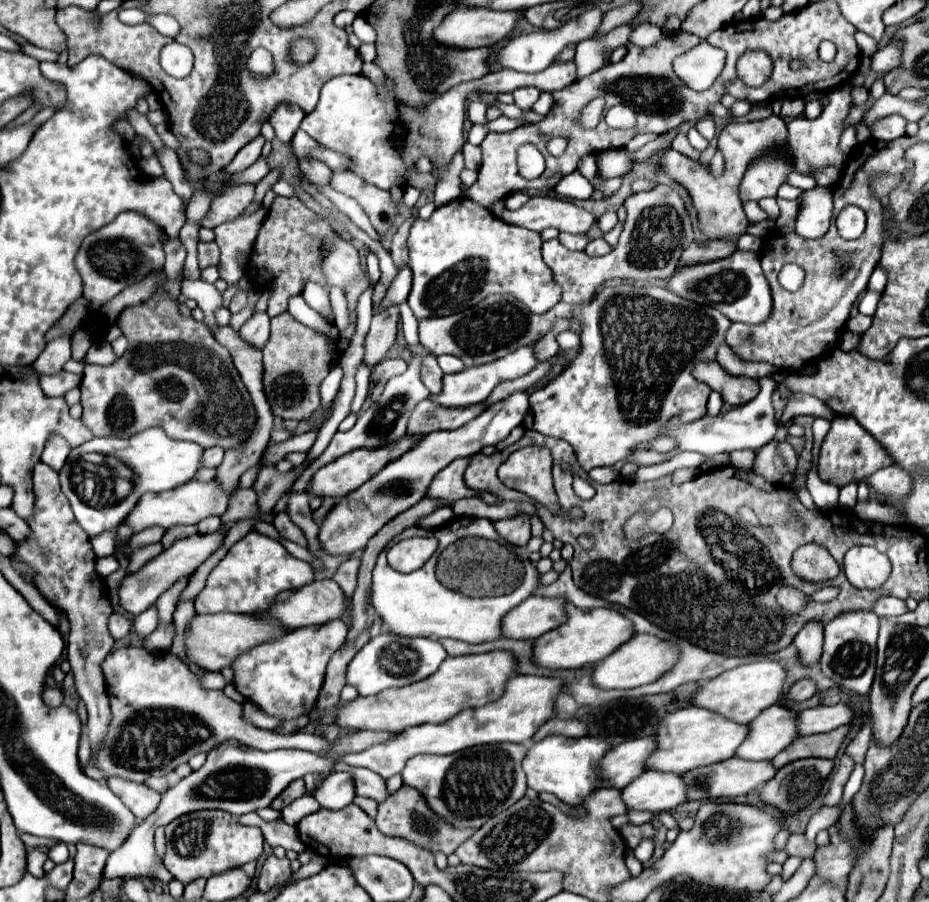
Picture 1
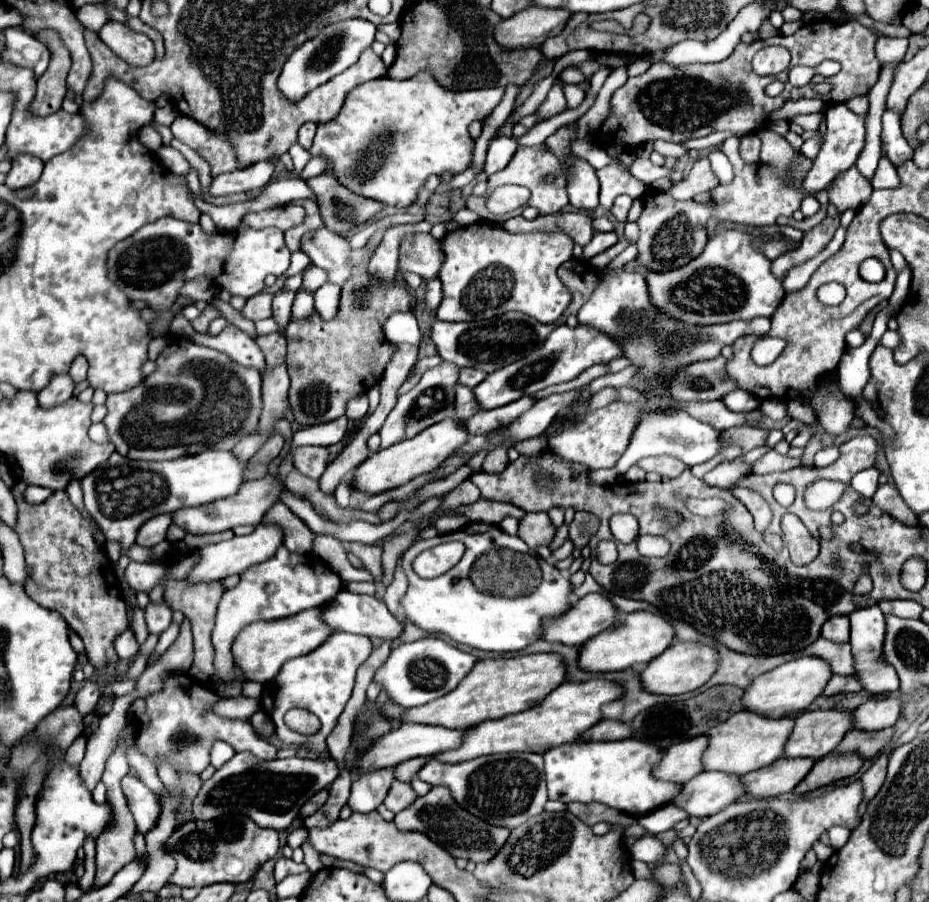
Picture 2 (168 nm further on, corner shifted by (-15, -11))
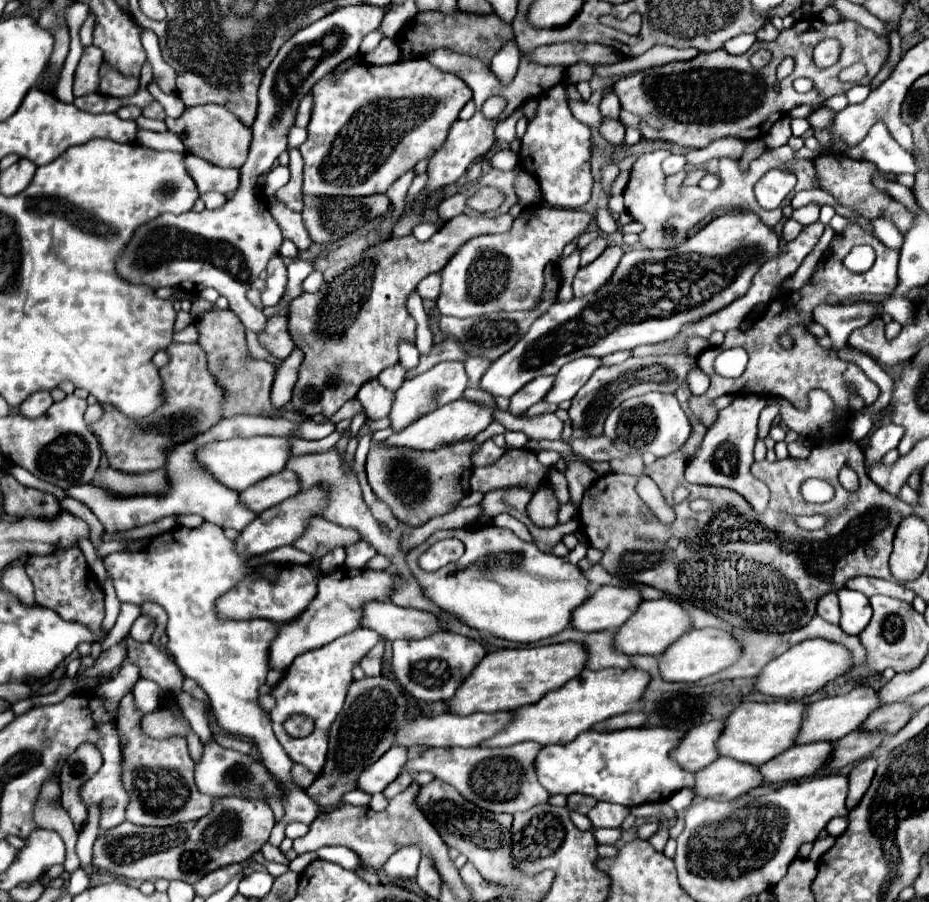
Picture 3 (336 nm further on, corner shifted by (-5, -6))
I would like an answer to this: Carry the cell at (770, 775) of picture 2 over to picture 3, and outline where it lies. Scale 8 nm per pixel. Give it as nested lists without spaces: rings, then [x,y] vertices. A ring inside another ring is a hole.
[[[833,742],[801,744],[785,750],[781,756],[759,766],[765,782],[787,782],[807,776],[815,776],[829,762],[833,754]]]

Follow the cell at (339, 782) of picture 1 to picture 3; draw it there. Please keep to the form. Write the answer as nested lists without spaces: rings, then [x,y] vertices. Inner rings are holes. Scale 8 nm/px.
[[[393,746],[389,752],[385,752],[385,756],[381,756],[381,760],[377,760],[373,766],[369,766],[359,780],[359,790],[367,792],[367,794],[377,794],[383,792],[385,786],[389,782],[393,782],[397,778],[397,774],[403,770],[403,766],[407,764],[409,752],[403,746]]]

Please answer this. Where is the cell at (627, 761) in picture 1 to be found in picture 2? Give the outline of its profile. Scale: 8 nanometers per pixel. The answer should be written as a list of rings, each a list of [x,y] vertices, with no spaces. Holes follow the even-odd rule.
[[[693,737],[687,741],[679,741],[663,751],[661,763],[651,771],[655,779],[671,781],[671,783],[687,783],[691,777],[701,773],[701,755],[707,747],[705,737]]]

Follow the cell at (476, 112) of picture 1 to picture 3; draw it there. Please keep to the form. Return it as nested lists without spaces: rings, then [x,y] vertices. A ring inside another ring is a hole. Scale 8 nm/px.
[[[501,150],[491,158],[491,164],[499,170],[513,170],[517,166],[517,154],[511,150]]]

